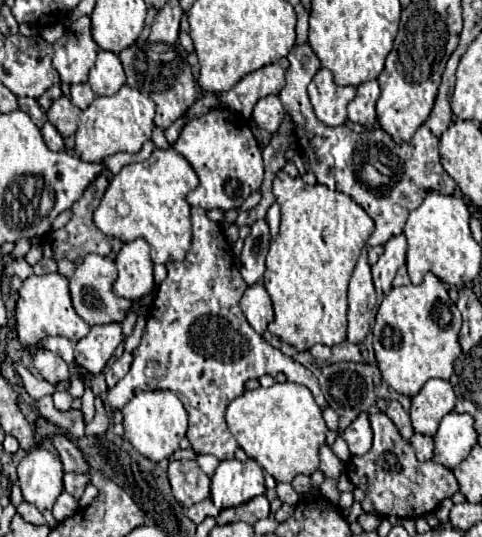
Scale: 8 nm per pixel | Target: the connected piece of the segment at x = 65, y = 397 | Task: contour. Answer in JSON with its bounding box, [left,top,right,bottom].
[54,392,72,412]

